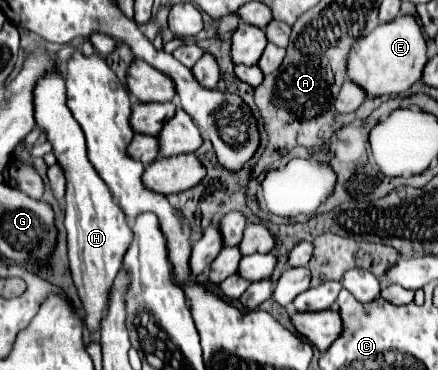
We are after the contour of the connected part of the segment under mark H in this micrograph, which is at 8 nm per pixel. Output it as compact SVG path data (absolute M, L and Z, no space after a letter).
M48 74L38 82L34 90L34 110L36 110L34 114L36 124L48 136L48 142L52 142L52 152L56 154L66 174L64 226L68 230L70 270L86 310L84 320L90 330L96 330L100 328L100 320L106 314L104 306L108 304L108 290L112 288L112 282L120 270L128 244L132 244L132 228L124 212L120 212L120 206L114 202L108 186L96 174L94 166L86 156L86 140L72 112L68 112L64 78L60 74L52 74L52 76Z

